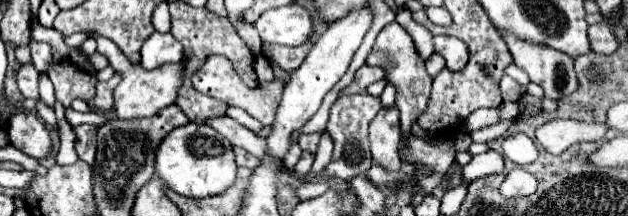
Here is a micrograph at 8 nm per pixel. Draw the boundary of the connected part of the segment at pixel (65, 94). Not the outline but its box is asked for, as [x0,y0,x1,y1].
[32,24,96,106]

